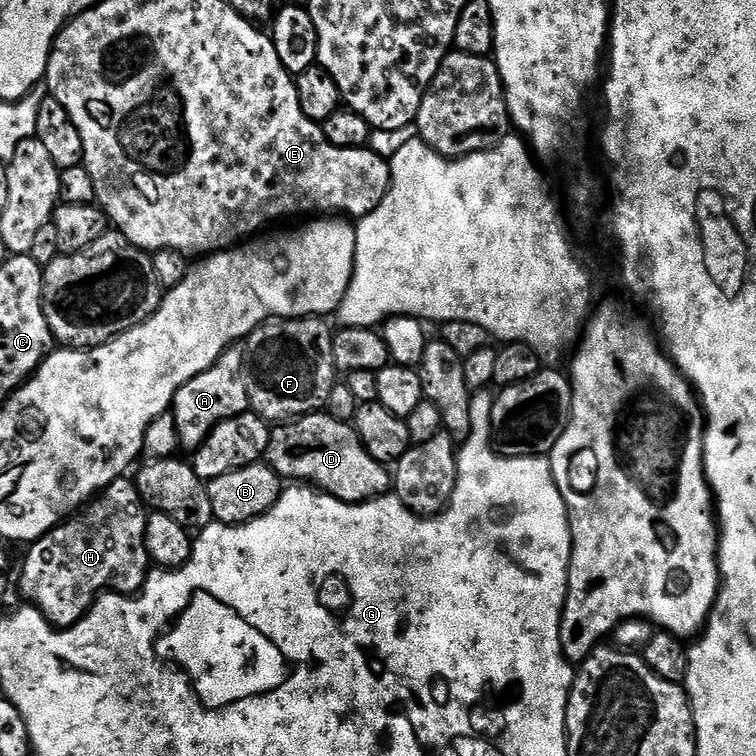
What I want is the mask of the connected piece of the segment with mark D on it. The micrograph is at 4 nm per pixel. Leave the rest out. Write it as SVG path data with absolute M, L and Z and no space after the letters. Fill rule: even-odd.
M324 410L273 427L266 463L285 481L307 482L348 504L375 500L392 488L392 472L368 453L355 427Z

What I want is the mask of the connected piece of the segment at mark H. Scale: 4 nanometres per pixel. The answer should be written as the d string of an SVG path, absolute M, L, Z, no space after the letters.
M121 478L115 480L114 483L108 485L95 498L83 505L75 514L68 517L66 520L60 521L55 528L45 534L40 540L32 541L28 552L24 556L24 565L20 568L20 592L25 596L25 601L31 602L35 607L39 608L41 614L46 617L55 628L68 628L72 624L76 624L80 619L91 610L93 604L96 603L96 597L111 590L113 592L123 592L125 594L135 594L140 591L140 587L146 582L150 571L150 561L148 559L148 551L146 550L146 542L144 541L144 531L146 530L146 522L148 521L149 513L146 509L146 501L141 498L140 492L136 489L136 481L132 478Z

